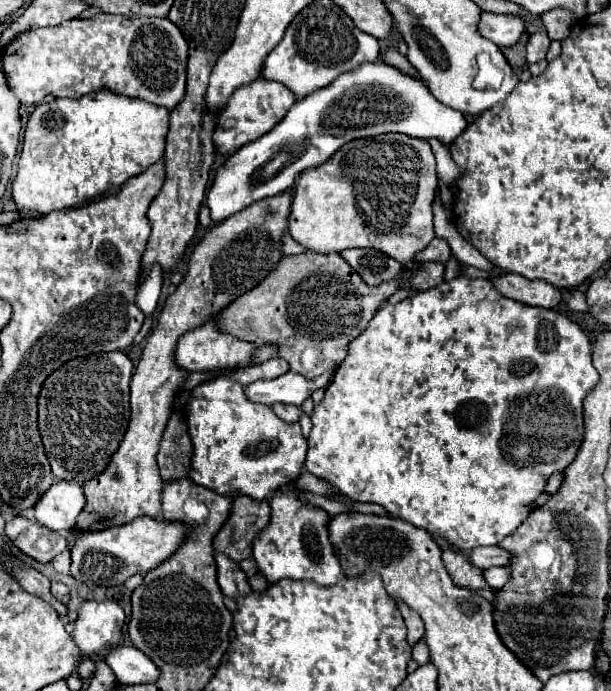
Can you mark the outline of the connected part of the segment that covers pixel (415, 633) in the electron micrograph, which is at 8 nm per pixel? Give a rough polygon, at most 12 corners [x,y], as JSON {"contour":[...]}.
{"contour":[[405,604],[399,610],[407,624],[407,642],[415,646],[423,636],[421,618]]}

